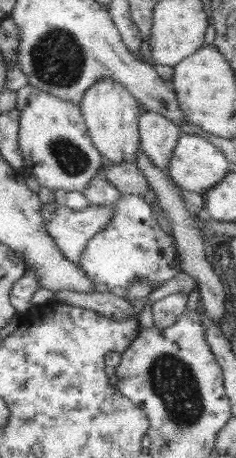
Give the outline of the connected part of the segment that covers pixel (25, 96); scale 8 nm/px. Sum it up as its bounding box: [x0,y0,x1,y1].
[17,83,104,192]

